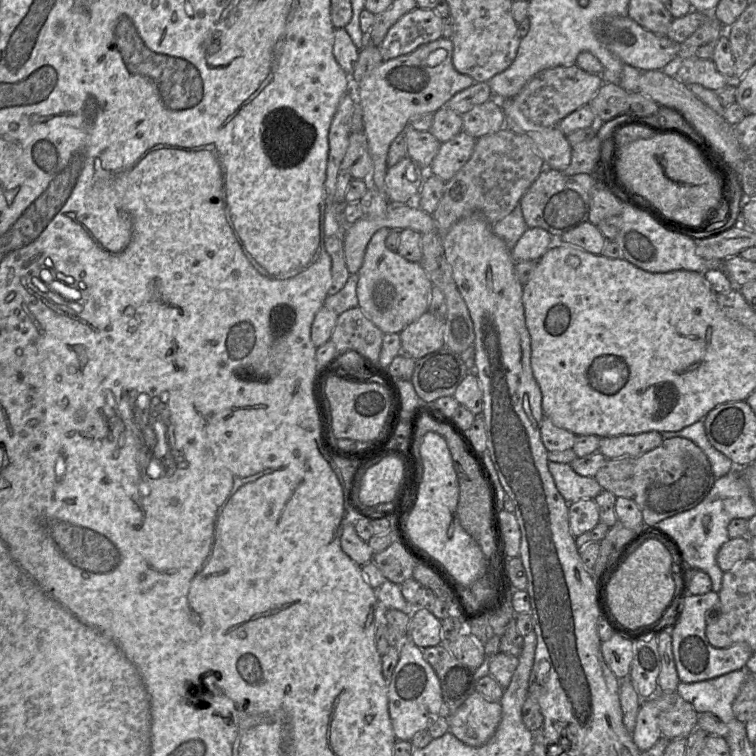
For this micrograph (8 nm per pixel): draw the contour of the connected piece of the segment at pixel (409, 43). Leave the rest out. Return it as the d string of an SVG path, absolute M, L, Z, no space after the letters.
M417 7L391 26L378 48L383 61L387 61L440 39L442 31L443 18L433 9Z

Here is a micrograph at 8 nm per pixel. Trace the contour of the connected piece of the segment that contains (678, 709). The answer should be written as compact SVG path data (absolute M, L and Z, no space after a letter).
M678 696L674 705L659 716L659 727L662 736L669 741L687 738L697 728L699 714L692 704Z

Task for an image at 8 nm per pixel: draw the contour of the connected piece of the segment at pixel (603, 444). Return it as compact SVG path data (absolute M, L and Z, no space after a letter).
M648 431L634 435L619 435L601 437L598 451L606 459L640 456L658 446L664 441L658 431Z

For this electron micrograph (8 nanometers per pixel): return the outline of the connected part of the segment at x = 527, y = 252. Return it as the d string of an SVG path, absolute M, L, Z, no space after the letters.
M528 227L511 249L513 260L515 262L538 261L550 248L551 236L543 228Z

